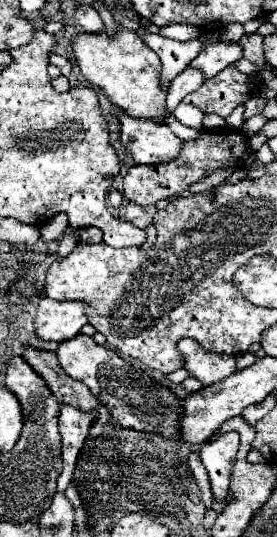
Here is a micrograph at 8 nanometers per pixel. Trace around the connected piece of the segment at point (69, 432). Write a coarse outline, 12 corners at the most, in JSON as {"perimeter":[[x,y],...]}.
{"perimeter":[[60,409],[62,475],[58,491],[72,483],[78,453],[96,411]]}

